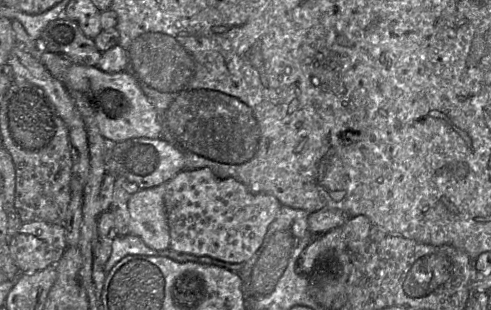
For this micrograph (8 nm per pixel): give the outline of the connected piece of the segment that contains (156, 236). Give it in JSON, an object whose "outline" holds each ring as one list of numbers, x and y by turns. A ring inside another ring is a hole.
{"outline":[[166,184,139,189,128,204,131,233,156,251,170,248,170,232,164,204]]}

